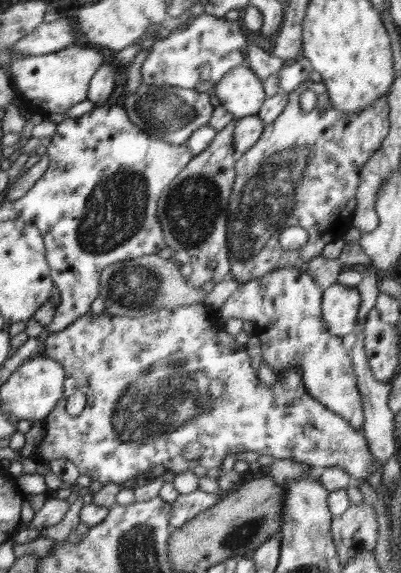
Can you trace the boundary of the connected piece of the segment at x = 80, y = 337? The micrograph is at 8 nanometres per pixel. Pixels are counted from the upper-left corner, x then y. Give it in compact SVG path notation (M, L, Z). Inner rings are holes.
M193 303L191 305L183 305L182 307L177 307L174 311L170 311L166 307L161 307L160 309L156 310L149 310L147 312L144 312L141 315L135 316L135 317L128 317L128 316L116 316L108 313L102 313L100 315L94 315L91 313L88 313L86 315L83 315L81 318L76 319L74 323L72 323L71 326L68 326L65 330L57 331L56 333L50 333L50 335L45 340L45 353L44 355L48 356L50 359L54 359L56 362L60 363L62 365L63 371L65 372L65 381L63 383L63 393L62 398L59 400L59 403L56 404L56 407L54 407L54 410L47 416L46 418L46 436L42 439L42 441L38 444L38 446L34 449L34 452L32 455L30 455L28 458L32 459L40 459L40 460L46 460L50 461L51 459L60 459L61 457L67 457L77 468L78 471L81 474L89 475L92 480L99 481L103 484L108 483L118 483L123 484L128 479L134 478L140 473L143 473L143 471L146 471L146 469L150 469L150 467L154 468L156 465L164 465L166 469L169 469L170 471L174 472L175 474L190 470L193 471L198 477L215 477L218 479L219 472L222 469L222 461L226 457L226 455L230 455L231 453L236 454L238 457L241 456L248 456L248 455L256 455L256 454L266 454L271 455L272 457L275 457L276 459L294 459L296 461L307 463L312 467L313 470L320 471L323 468L329 468L329 467L339 467L344 469L344 471L347 471L349 473L349 477L352 479L353 482L355 481L361 481L362 479L366 479L374 470L377 470L378 466L384 466L384 465L377 465L377 461L373 459L370 453L370 446L368 446L368 441L366 440L366 437L364 436L363 431L356 431L354 428L352 428L352 425L348 424L348 420L344 419L344 417L329 411L328 408L324 406L324 404L320 402L316 402L316 399L312 398L306 392L306 388L304 388L304 382L302 382L302 372L298 370L298 368L288 368L288 370L284 370L284 374L280 374L280 376L277 376L276 381L274 381L273 387L267 387L265 384L262 384L258 378L257 372L254 371L254 369L251 367L251 358L248 355L238 355L238 371L231 371L227 369L226 364L226 356L228 354L232 354L232 351L240 351L240 345L236 341L234 341L233 337L229 337L228 334L225 333L225 331L222 329L224 327L225 320L220 316L220 311L214 311L207 309L206 306L204 306L202 303ZM77 391L80 391L80 393L84 393L86 395L86 407L84 407L84 410L79 415L76 415L76 417L71 417L66 412L66 404L67 399L75 394ZM186 448L190 448L190 450L202 450L202 455L200 458L188 461L187 459L184 459L184 456L182 455L182 452L186 450Z

